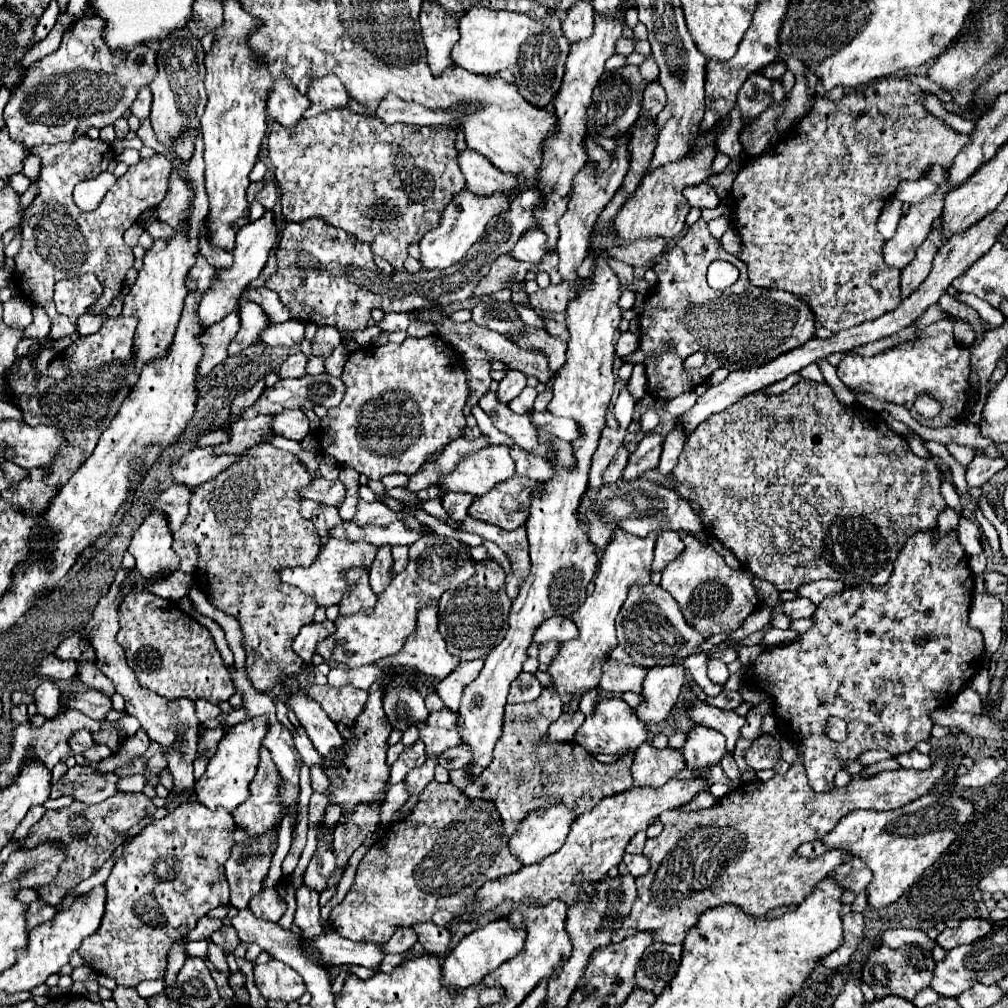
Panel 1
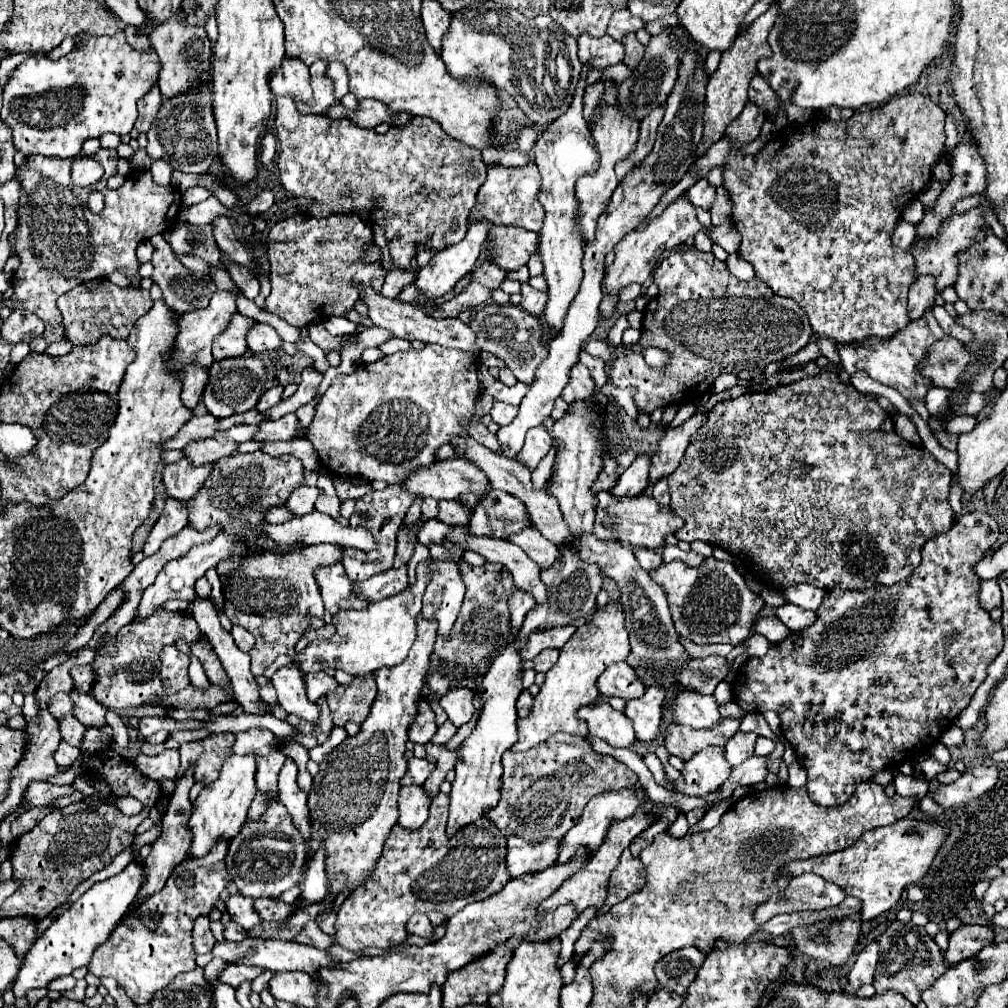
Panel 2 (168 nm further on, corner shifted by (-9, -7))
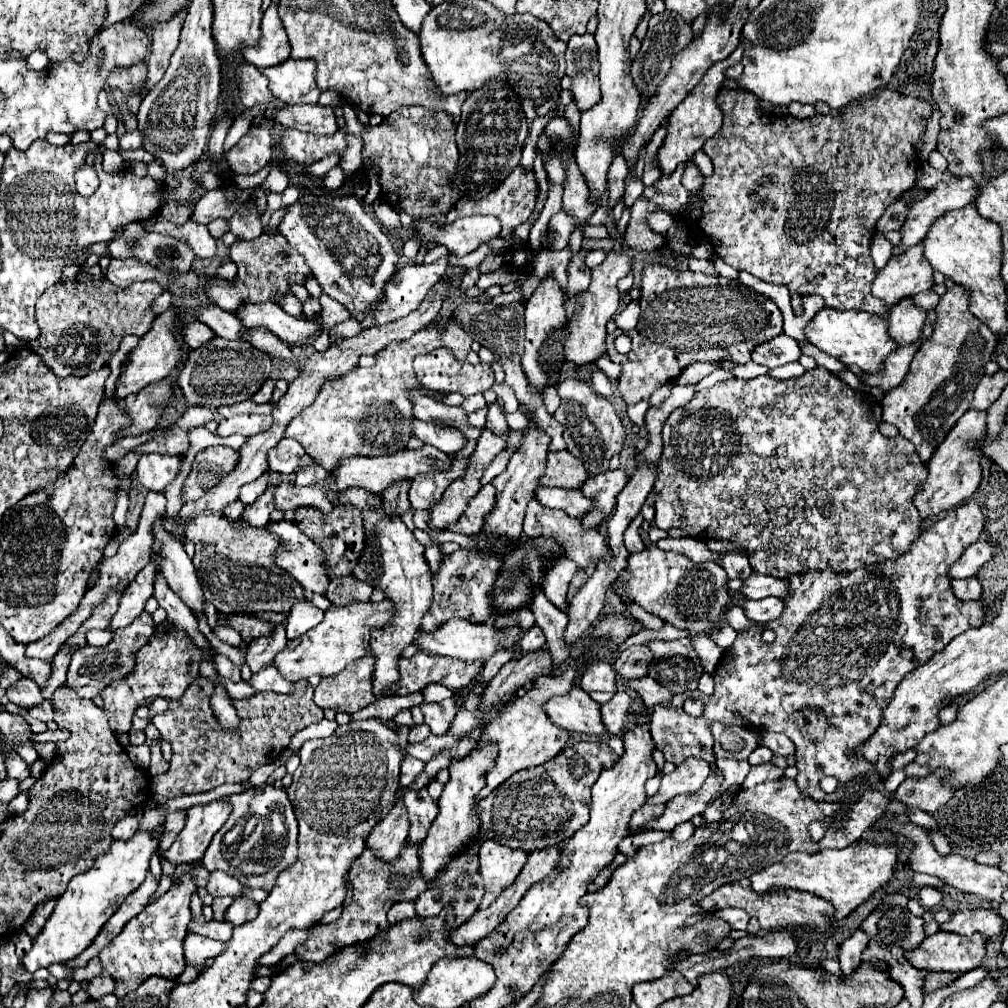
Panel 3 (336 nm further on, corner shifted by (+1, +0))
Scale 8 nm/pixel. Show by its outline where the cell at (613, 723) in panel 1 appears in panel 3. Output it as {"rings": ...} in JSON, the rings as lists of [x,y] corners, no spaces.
{"rings":[[[574,686],[566,696],[550,698],[544,704],[544,712],[558,728],[566,728],[568,732],[574,730],[596,738],[606,734],[600,704],[596,704],[580,686]]]}

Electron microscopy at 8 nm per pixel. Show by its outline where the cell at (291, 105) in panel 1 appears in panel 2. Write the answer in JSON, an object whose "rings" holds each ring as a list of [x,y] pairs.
{"rings":[[[284,59],[278,71],[272,73],[270,79],[272,93],[276,97],[292,97],[300,101],[310,101],[312,99],[312,89],[310,89],[310,73],[304,63],[298,59]]]}

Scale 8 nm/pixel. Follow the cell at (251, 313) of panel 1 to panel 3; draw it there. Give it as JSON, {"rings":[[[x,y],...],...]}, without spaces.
{"rings":[[[198,320],[182,324],[178,334],[182,336],[182,342],[186,346],[190,346],[190,348],[198,348],[198,346],[202,346],[206,340],[210,340],[214,336],[214,332],[206,324],[202,324]]]}

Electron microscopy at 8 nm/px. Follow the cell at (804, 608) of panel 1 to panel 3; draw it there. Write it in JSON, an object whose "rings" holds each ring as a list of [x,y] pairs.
{"rings":[[[770,596],[766,600],[740,600],[740,606],[744,608],[746,616],[754,622],[770,622],[776,620],[778,616],[782,616],[784,612],[784,602]]]}

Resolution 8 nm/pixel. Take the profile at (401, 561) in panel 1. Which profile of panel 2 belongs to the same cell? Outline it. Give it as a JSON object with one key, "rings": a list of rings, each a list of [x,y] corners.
{"rings":[[[408,565],[382,571],[380,575],[374,575],[372,579],[356,583],[356,591],[372,603],[382,601],[384,597],[396,595],[406,587],[408,587]]]}

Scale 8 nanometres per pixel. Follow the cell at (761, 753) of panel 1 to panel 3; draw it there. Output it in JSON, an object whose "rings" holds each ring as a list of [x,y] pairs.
{"rings":[[[718,770],[716,774],[708,776],[708,780],[704,782],[704,786],[698,792],[682,794],[682,796],[676,796],[674,800],[670,800],[666,804],[664,814],[660,818],[648,820],[642,826],[642,830],[674,830],[674,826],[678,826],[680,822],[686,822],[692,816],[702,814],[710,806],[712,798],[720,790],[720,786],[722,786],[722,772]]]}

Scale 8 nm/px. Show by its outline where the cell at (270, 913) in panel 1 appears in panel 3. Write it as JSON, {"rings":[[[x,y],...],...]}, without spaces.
{"rings":[[[236,898],[234,904],[226,910],[224,920],[230,922],[232,926],[242,926],[244,922],[250,922],[254,916],[258,916],[258,904],[254,900]]]}

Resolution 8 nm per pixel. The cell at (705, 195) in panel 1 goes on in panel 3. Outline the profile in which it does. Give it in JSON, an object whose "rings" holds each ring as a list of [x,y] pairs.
{"rings":[[[690,162],[684,170],[684,176],[682,176],[682,186],[688,190],[688,192],[698,192],[704,184],[704,176],[702,172],[698,170],[698,166],[694,162]]]}

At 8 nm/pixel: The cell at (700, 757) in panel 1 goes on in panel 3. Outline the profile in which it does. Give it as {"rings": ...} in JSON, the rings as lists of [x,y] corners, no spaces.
{"rings":[[[688,758],[686,762],[678,764],[674,772],[662,778],[660,790],[648,798],[648,804],[666,804],[678,794],[692,794],[704,784],[708,774],[710,774],[710,766],[704,760]]]}

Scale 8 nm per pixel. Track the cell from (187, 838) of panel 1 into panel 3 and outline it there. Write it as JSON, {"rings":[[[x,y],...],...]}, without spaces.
{"rings":[[[180,876],[178,884],[174,884],[164,896],[156,902],[148,904],[138,916],[134,916],[126,928],[100,952],[102,968],[114,978],[114,996],[124,998],[128,992],[136,990],[150,976],[162,976],[168,980],[176,980],[184,968],[182,942],[188,934],[190,922],[190,896],[196,890],[192,876]]]}

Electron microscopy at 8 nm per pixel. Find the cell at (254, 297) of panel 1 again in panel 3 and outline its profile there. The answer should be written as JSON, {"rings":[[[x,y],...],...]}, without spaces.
{"rings":[[[154,216],[154,220],[146,220],[142,224],[148,232],[158,232],[166,236],[174,236],[176,240],[182,240],[188,244],[198,258],[212,258],[216,254],[216,240],[208,234],[208,228],[202,224],[196,224],[194,220],[188,220],[184,224],[172,224],[164,216]]]}

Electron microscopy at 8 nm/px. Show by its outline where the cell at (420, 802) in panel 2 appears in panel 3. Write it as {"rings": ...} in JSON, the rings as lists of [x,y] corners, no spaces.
{"rings":[[[400,800],[394,804],[394,808],[384,816],[380,824],[374,826],[374,832],[370,832],[370,840],[366,840],[366,846],[378,856],[382,862],[394,862],[400,856],[400,850],[408,836],[408,814],[404,808],[404,802]]]}

